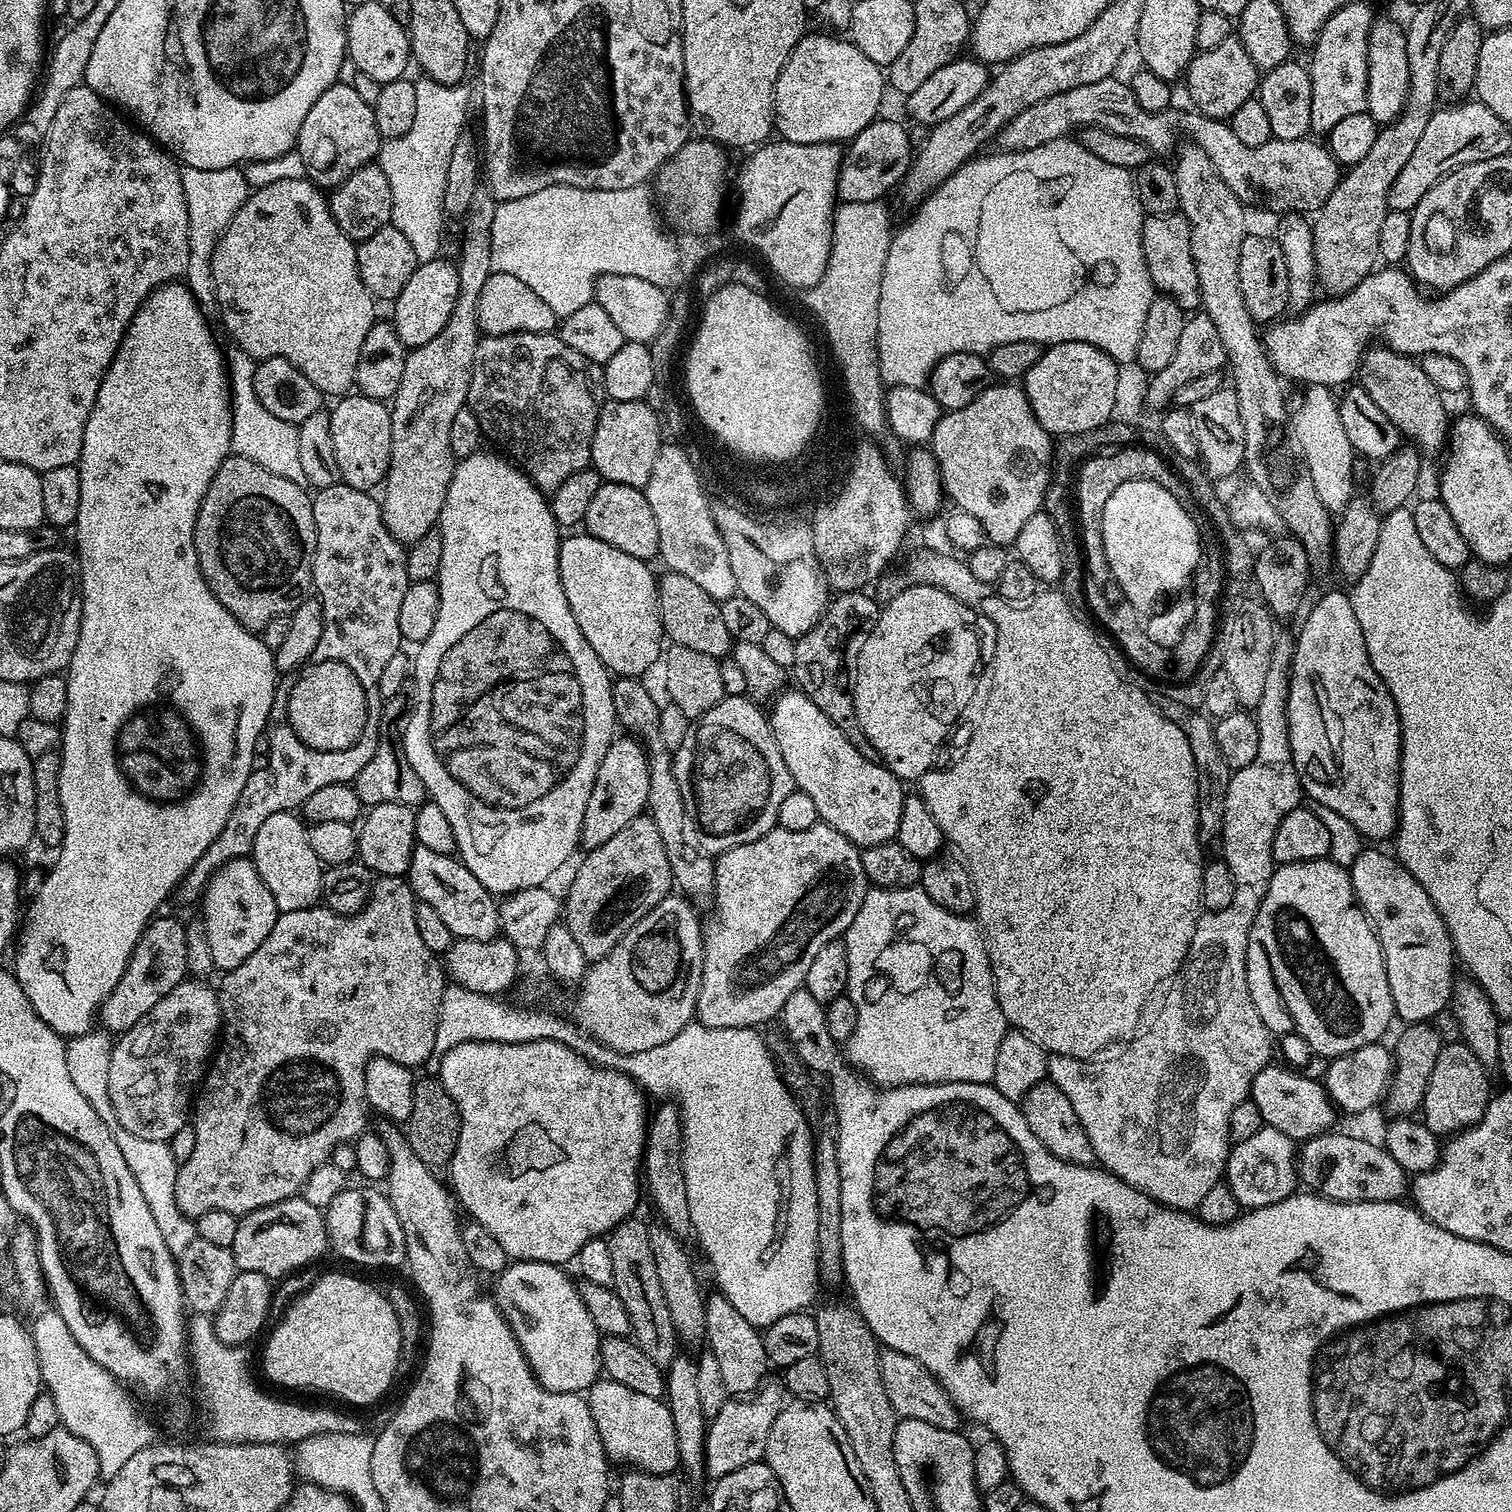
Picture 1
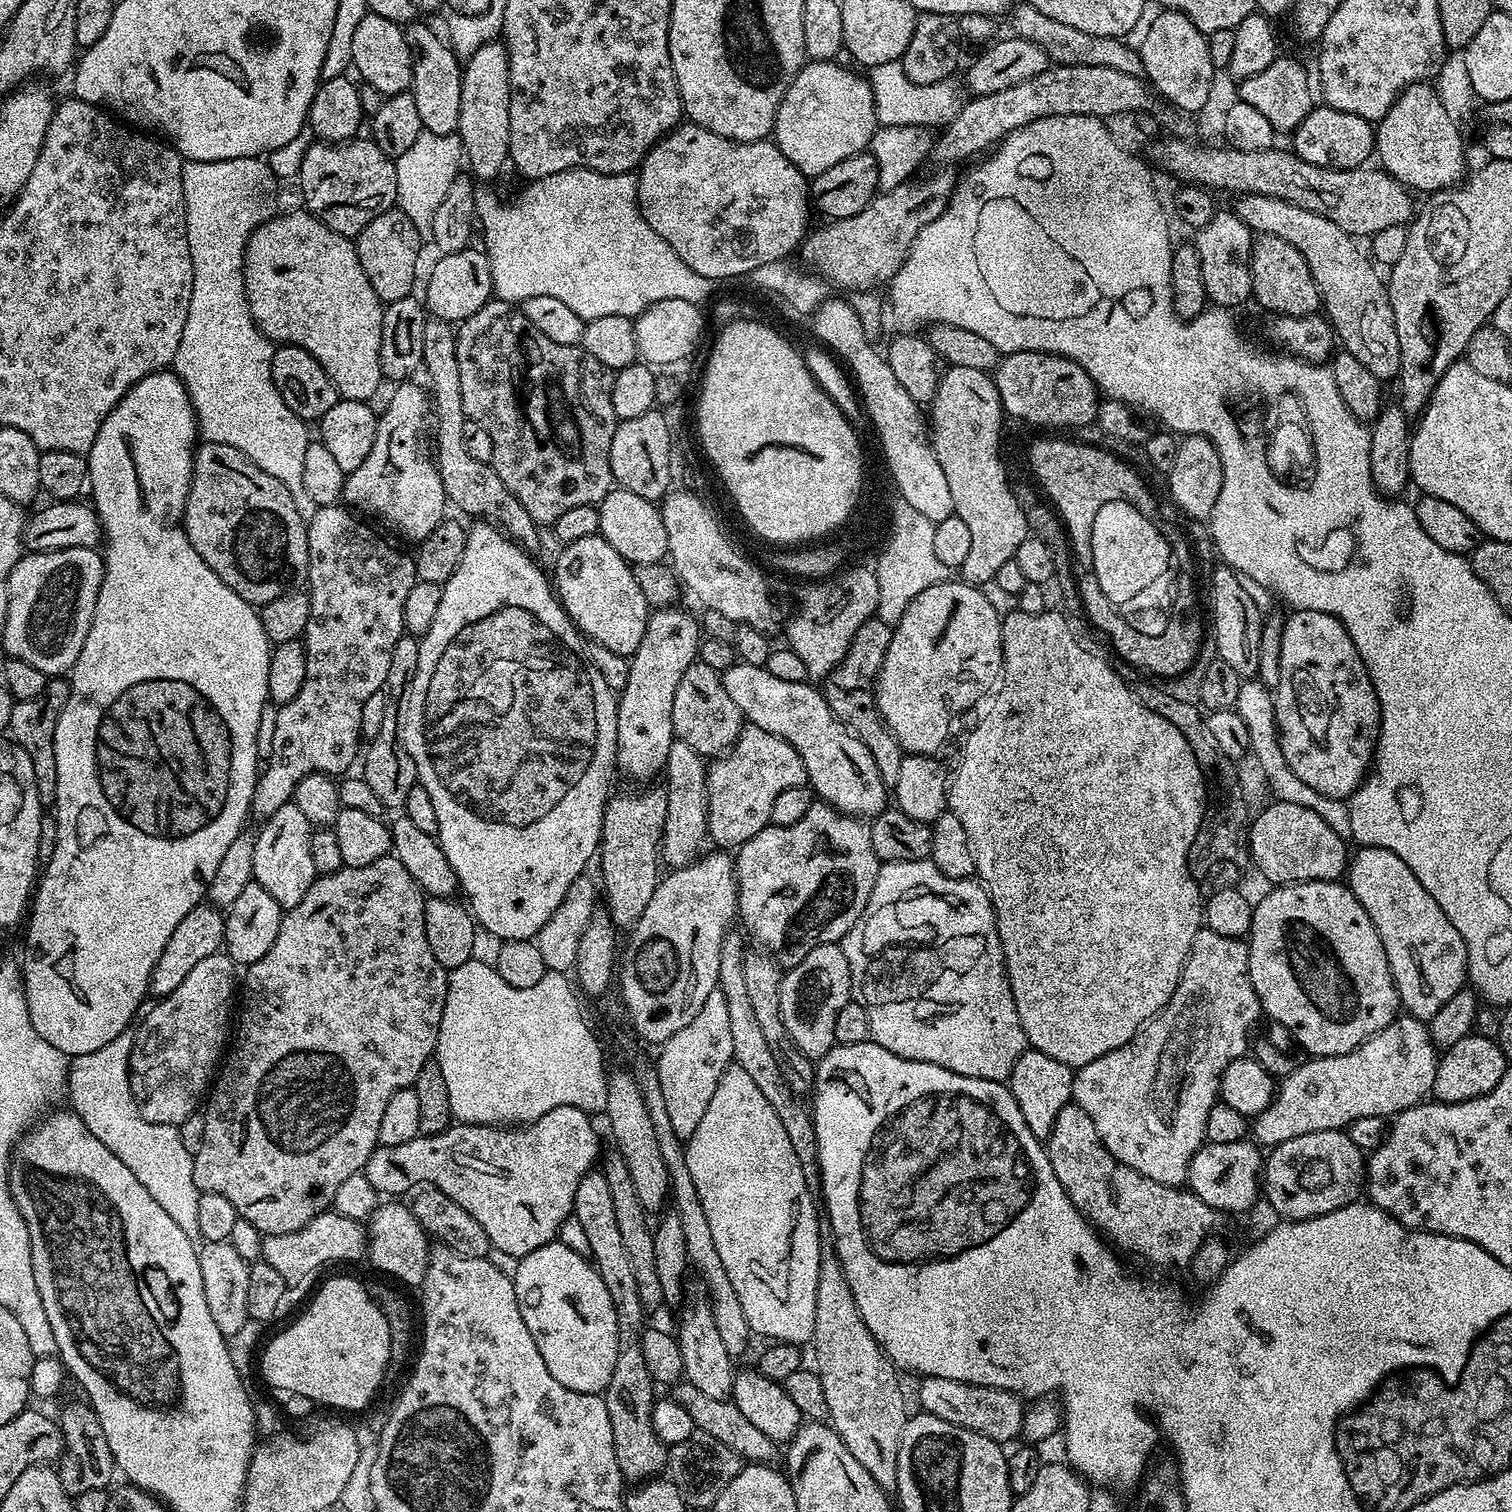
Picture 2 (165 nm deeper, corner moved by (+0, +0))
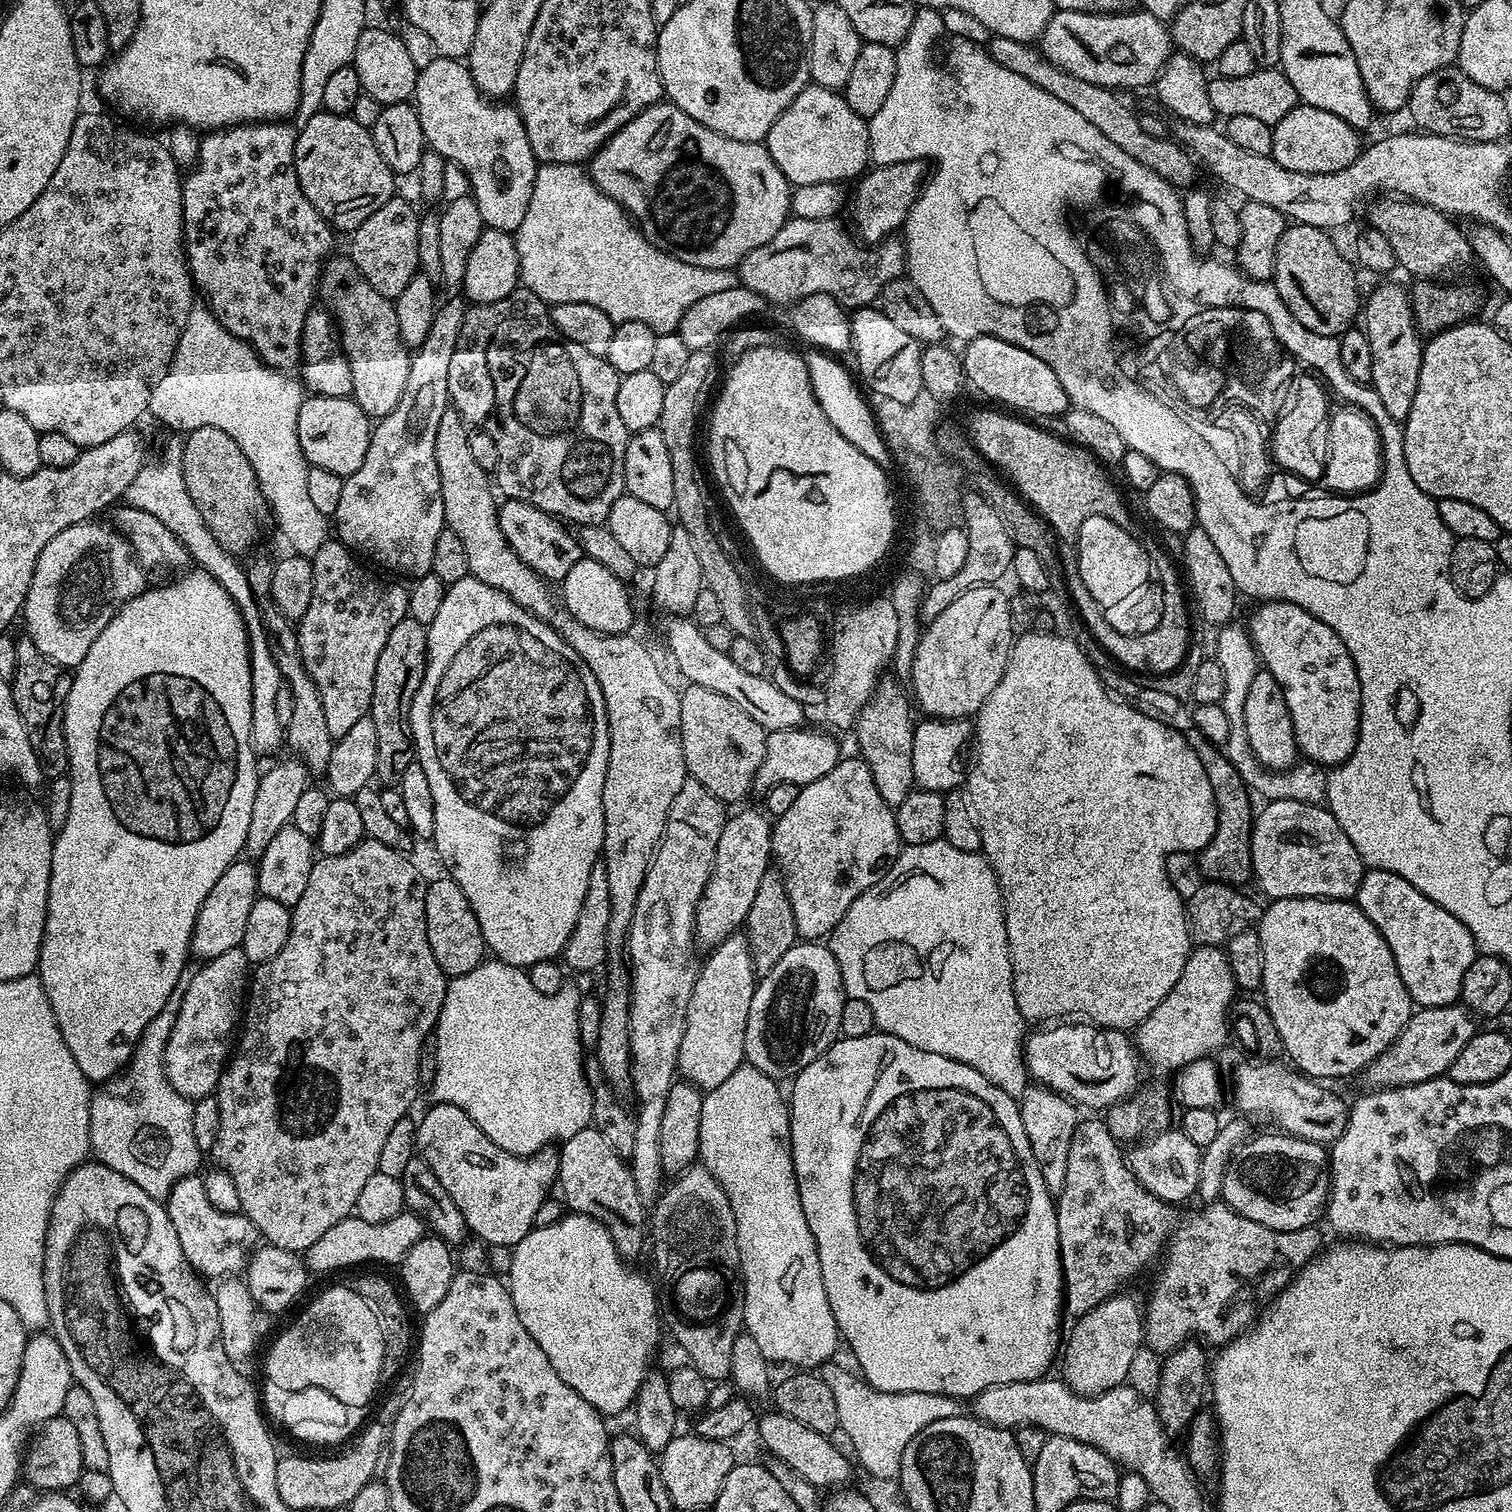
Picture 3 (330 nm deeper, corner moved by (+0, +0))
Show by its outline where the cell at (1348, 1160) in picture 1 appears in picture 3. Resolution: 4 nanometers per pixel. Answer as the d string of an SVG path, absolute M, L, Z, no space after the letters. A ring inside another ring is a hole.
M1287 1134L1275 1135L1253 1135L1233 1152L1224 1168L1223 1176L1218 1180L1220 1192L1224 1195L1221 1196L1223 1203L1242 1214L1242 1218L1250 1218L1250 1222L1270 1226L1270 1230L1289 1232L1311 1228L1317 1223L1319 1216L1321 1219L1325 1215L1328 1191L1332 1188L1329 1149L1323 1144L1315 1144L1313 1140L1303 1140Z

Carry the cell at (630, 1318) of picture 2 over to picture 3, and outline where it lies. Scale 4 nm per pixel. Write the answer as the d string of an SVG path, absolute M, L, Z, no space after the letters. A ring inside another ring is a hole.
M594 1126L578 1130L578 1134L574 1134L559 1145L558 1151L560 1153L558 1188L564 1191L562 1199L565 1205L575 1215L589 1216L602 1222L602 1226L606 1226L606 1230L612 1235L614 1246L620 1251L621 1256L631 1258L638 1255L643 1248L645 1251L646 1237L650 1232L650 1216L646 1211L646 1205L642 1202L642 1194L638 1194L638 1186L634 1184L634 1174L629 1161L620 1156L618 1150L614 1150L614 1146L610 1146L610 1142L606 1142L606 1138L602 1138L602 1134Z

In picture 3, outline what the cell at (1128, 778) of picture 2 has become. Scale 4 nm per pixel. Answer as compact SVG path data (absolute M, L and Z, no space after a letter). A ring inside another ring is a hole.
M1025 632L1028 632L1025 636L1017 635L1013 639L1012 653L1006 662L1002 682L994 686L994 694L986 698L974 717L974 755L966 772L966 799L980 831L982 855L996 871L1000 896L1004 900L1014 998L1018 1002L1018 1010L1028 1022L1083 1018L1102 1028L1132 1030L1156 1009L1158 1002L1162 1002L1170 990L1174 990L1174 982L1178 982L1182 966L1186 966L1186 958L1194 947L1185 912L1185 897L1174 890L1166 862L1170 854L1196 854L1212 841L1216 833L1214 790L1210 790L1206 770L1185 733L1154 718L1146 718L1146 714L1131 704L1114 698L1113 693L1105 688L1097 665L1091 663L1074 641L1058 637L1053 632Z

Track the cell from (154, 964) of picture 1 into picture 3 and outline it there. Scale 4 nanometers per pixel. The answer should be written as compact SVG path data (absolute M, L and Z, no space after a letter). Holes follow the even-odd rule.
M237 858L233 864L226 866L222 878L214 882L214 890L206 894L206 902L202 902L198 910L198 918L192 931L191 955L195 959L197 956L197 961L207 962L228 950L240 947L250 915L250 906L254 906L257 895L256 864L251 859Z

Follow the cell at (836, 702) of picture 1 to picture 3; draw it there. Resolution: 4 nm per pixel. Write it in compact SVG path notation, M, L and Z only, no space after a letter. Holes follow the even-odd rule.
M881 679L877 684L872 697L860 712L860 717L856 719L854 733L856 732L856 744L860 747L859 759L864 760L866 766L870 766L870 774L874 774L874 786L878 786L878 794L882 794L882 802L886 802L894 810L905 800L906 794L914 791L916 783L914 719L912 720L913 705L910 703L905 685L899 679L888 679Z

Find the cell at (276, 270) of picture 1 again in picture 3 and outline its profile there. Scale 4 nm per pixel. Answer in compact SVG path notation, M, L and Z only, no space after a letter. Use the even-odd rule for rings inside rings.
M329 259L321 271L318 296L331 312L332 319L336 321L340 347L348 355L350 374L352 375L351 399L355 400L357 406L367 416L379 418L390 414L390 410L394 410L394 406L398 406L398 398L402 398L402 390L406 390L406 378L410 375L412 357L398 334L395 303L382 294L378 294L378 290L374 290L374 286L370 286L370 282L366 282L366 278L362 278L359 270L352 265L351 259L336 259Z

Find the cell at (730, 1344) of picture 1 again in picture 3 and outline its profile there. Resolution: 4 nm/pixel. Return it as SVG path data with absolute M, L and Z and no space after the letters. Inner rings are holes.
M771 1411L758 1420L760 1440L764 1443L765 1450L769 1452L767 1454L769 1457L786 1462L786 1466L790 1466L794 1474L802 1474L806 1482L810 1482L818 1489L836 1490L847 1485L844 1483L852 1476L853 1461L836 1448L829 1437L818 1434L818 1430L810 1430L810 1426L802 1426L802 1422L790 1418L785 1412Z

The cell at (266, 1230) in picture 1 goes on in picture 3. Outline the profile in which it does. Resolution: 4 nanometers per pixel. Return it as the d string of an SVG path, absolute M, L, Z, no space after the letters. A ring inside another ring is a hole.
M407 1210L400 1212L390 1222L366 1222L353 1214L347 1216L338 1226L330 1226L314 1246L306 1253L306 1263L313 1273L336 1272L339 1268L352 1268L355 1264L368 1264L373 1260L376 1264L399 1265L404 1255L425 1235L426 1225L418 1214Z

